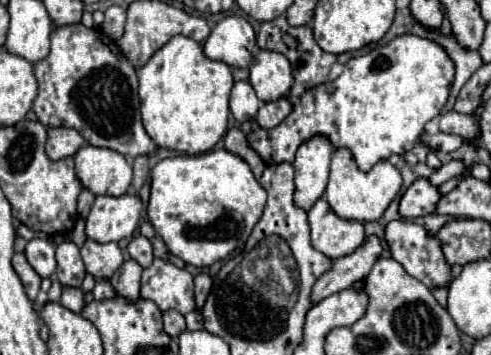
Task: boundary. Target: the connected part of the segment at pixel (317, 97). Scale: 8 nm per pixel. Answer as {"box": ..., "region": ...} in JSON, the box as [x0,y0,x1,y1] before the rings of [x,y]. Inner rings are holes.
{"box":[247,33,455,171],"region":[[[405,33],[391,39],[383,47],[377,47],[365,55],[351,57],[345,63],[345,71],[333,83],[325,83],[317,89],[309,89],[307,93],[303,93],[301,101],[293,107],[291,115],[281,125],[273,129],[259,127],[247,139],[249,139],[249,145],[263,157],[263,161],[267,165],[273,165],[273,163],[283,163],[283,161],[293,163],[297,147],[303,141],[307,141],[307,137],[321,133],[331,139],[333,147],[351,149],[359,169],[367,171],[379,159],[389,159],[391,155],[403,155],[417,143],[419,135],[423,133],[425,123],[437,117],[443,105],[447,103],[453,77],[455,77],[455,63],[451,61],[443,45],[431,39],[419,37],[419,35]]]}

